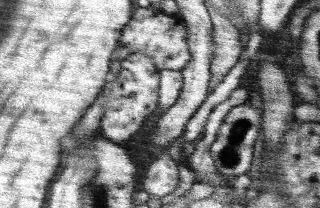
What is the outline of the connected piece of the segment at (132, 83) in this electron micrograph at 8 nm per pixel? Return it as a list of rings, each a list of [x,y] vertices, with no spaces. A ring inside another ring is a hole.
[[[135,52],[121,62],[118,78],[107,82],[101,96],[107,98],[101,118],[101,136],[114,144],[126,142],[143,126],[145,119],[158,107],[158,91],[160,71],[155,67],[153,59],[142,52]]]

